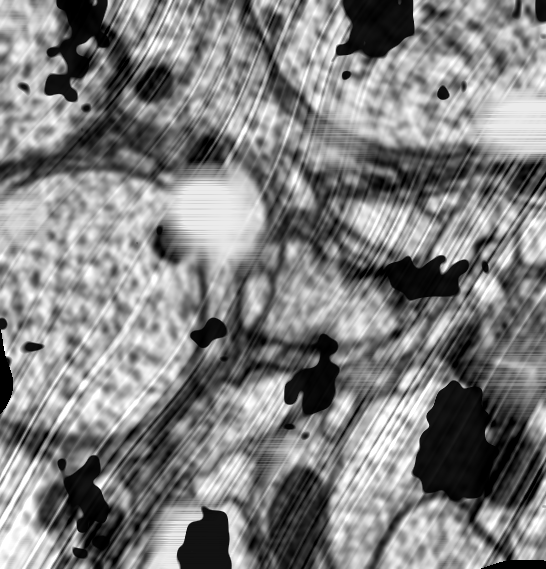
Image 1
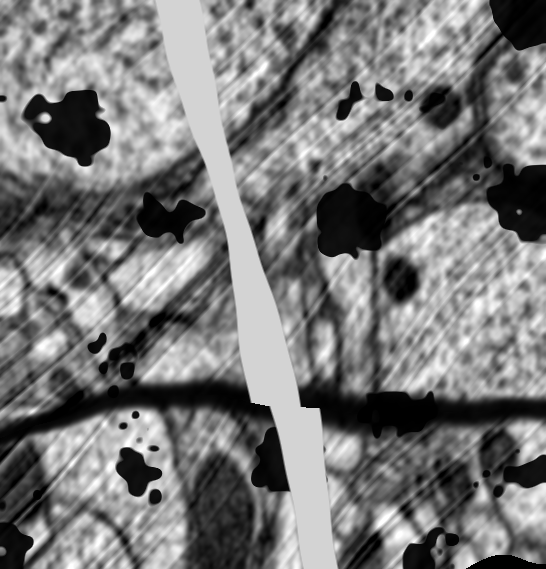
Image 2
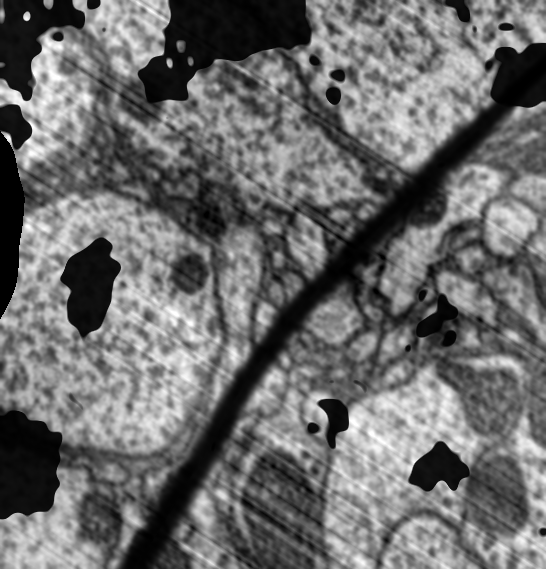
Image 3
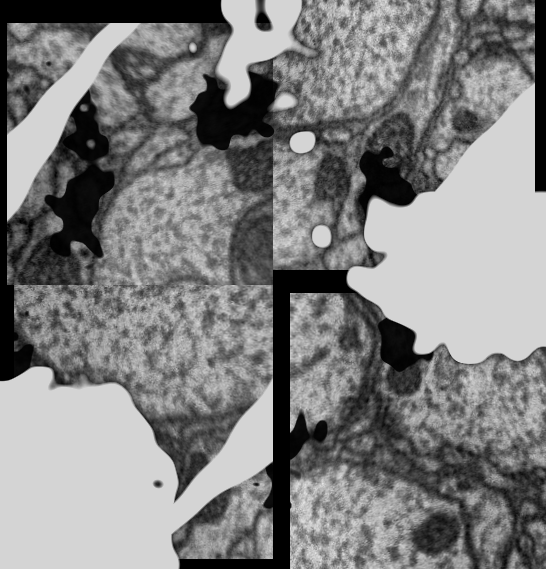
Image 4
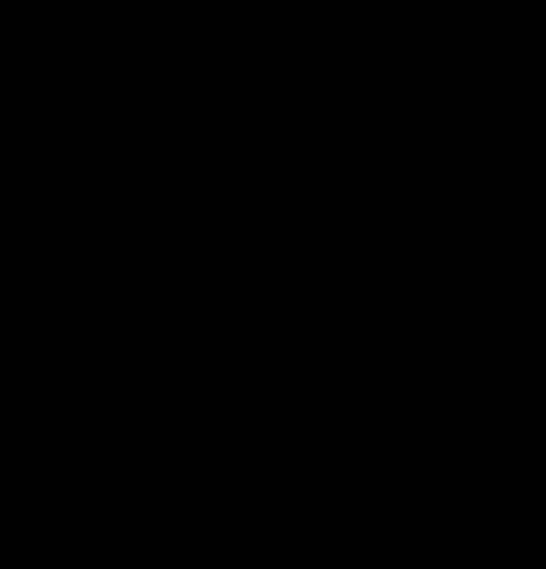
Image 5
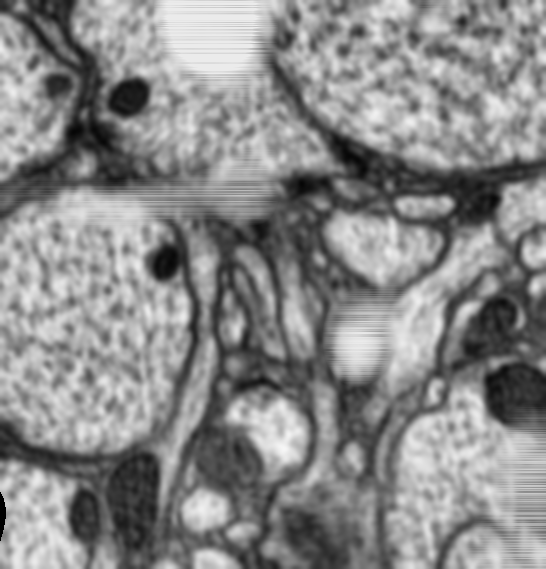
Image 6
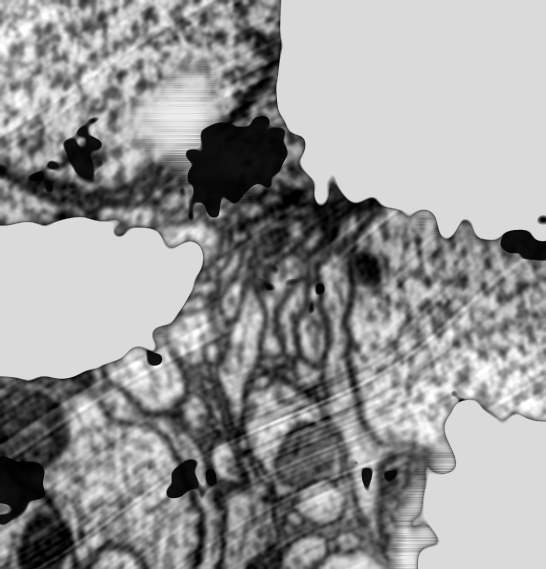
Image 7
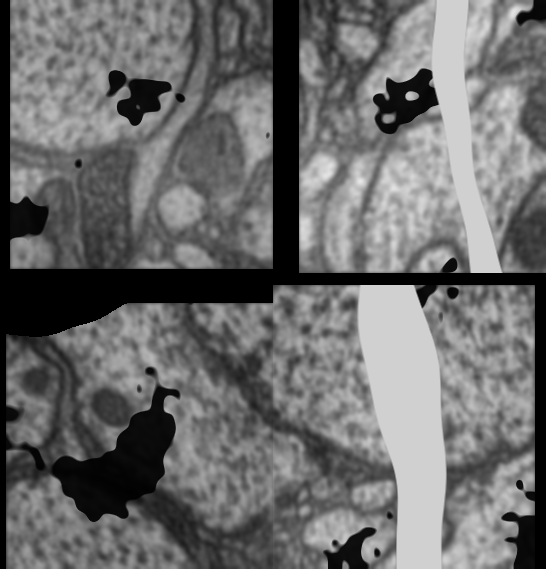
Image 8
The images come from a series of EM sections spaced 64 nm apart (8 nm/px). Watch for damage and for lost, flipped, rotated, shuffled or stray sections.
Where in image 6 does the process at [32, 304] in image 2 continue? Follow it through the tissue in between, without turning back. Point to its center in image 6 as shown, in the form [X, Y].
[488, 286]

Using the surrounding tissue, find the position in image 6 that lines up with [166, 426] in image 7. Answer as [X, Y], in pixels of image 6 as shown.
[398, 426]

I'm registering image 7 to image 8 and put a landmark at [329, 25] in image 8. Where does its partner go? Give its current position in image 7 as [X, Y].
[220, 312]

